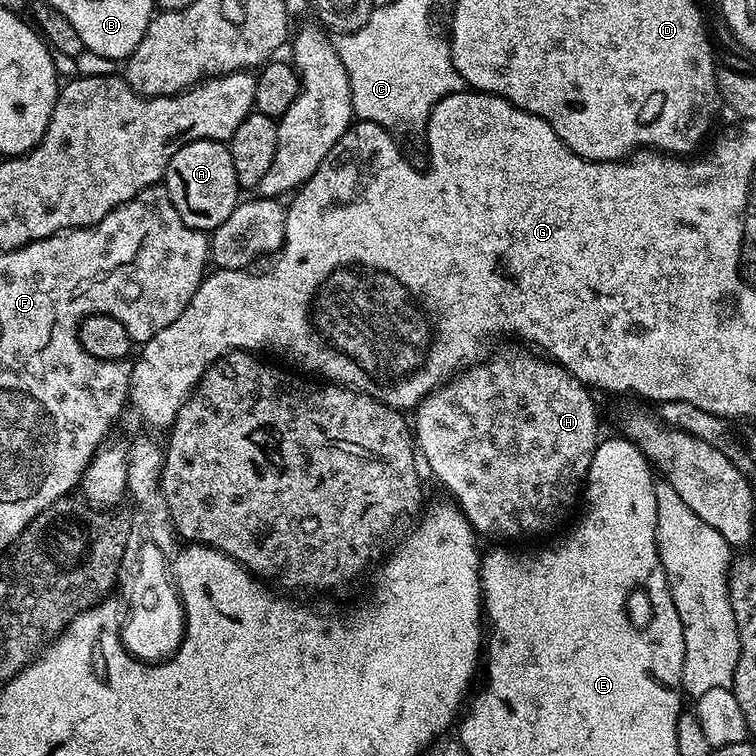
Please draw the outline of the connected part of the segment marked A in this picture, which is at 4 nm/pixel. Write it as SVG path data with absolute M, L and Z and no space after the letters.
M195 140L184 144L178 154L170 158L162 184L167 188L170 202L174 202L174 210L178 210L182 222L205 234L222 226L242 200L238 174L234 174L234 158L223 140Z

